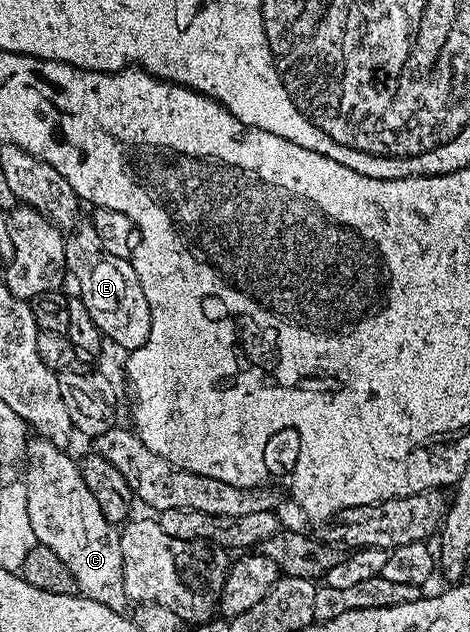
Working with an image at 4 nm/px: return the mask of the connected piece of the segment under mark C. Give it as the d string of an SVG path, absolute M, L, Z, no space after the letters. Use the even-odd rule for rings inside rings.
M46 439L35 440L29 444L28 451L38 459L31 461L24 478L28 489L28 517L32 520L35 540L64 561L75 577L79 592L86 598L100 601L100 605L108 605L113 611L125 612L128 600L122 576L119 528L100 513L96 497L88 493L88 485L84 485L84 477L80 477L78 463Z

